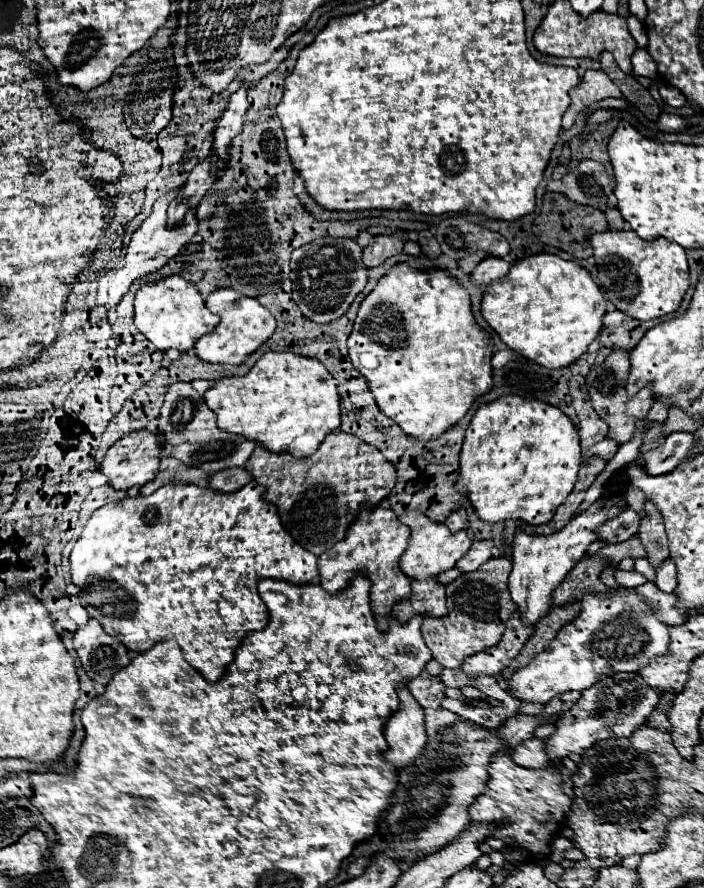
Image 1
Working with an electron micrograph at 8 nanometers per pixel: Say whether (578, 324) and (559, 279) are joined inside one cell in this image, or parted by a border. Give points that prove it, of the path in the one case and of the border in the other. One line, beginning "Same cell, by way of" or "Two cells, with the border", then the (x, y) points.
Same cell, by way of (583, 321), (571, 306)

